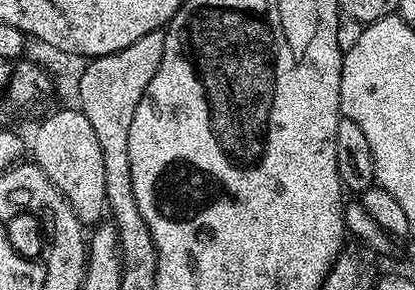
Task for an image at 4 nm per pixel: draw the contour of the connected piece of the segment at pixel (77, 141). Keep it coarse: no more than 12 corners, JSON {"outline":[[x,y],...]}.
{"outline":[[80,108],[38,124],[31,158],[82,224],[106,217],[103,151]]}

